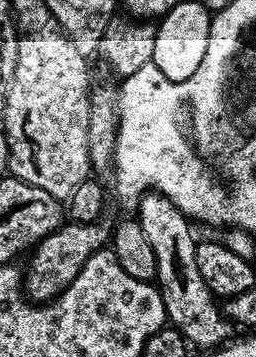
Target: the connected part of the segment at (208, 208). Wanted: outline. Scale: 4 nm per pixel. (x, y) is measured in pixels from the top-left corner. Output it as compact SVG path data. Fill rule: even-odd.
M153 63L140 65L136 73L125 76L121 83L112 172L119 197L133 204L143 195L154 192L168 197L168 201L176 204L191 220L199 219L202 223L214 223L217 219L224 223L228 217L236 217L234 203L224 201L225 186L215 178L209 166L198 167L204 161L203 156L194 159L196 147L184 127L182 132L178 124L182 99L189 100L192 95L189 86L163 79Z

